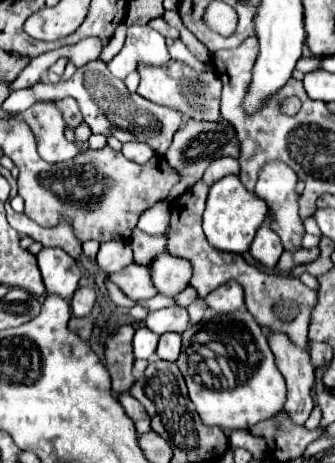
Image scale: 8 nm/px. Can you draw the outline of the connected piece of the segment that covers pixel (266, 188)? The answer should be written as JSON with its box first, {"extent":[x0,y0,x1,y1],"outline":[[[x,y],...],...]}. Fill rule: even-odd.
{"extent":[256,161,304,249],"outline":[[[282,161],[266,163],[260,170],[260,179],[256,183],[256,195],[260,199],[264,199],[268,203],[268,207],[272,209],[274,221],[270,223],[270,227],[280,235],[284,249],[300,247],[300,241],[302,241],[302,235],[304,235],[304,227],[302,227],[300,217],[298,217],[298,199],[300,199],[300,195],[296,191],[296,183],[298,183],[296,173]]]}

